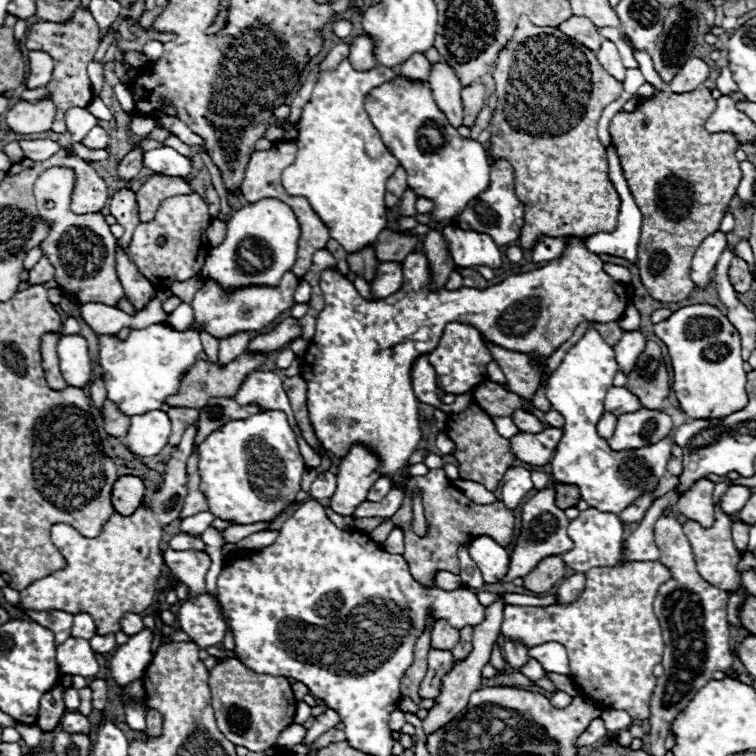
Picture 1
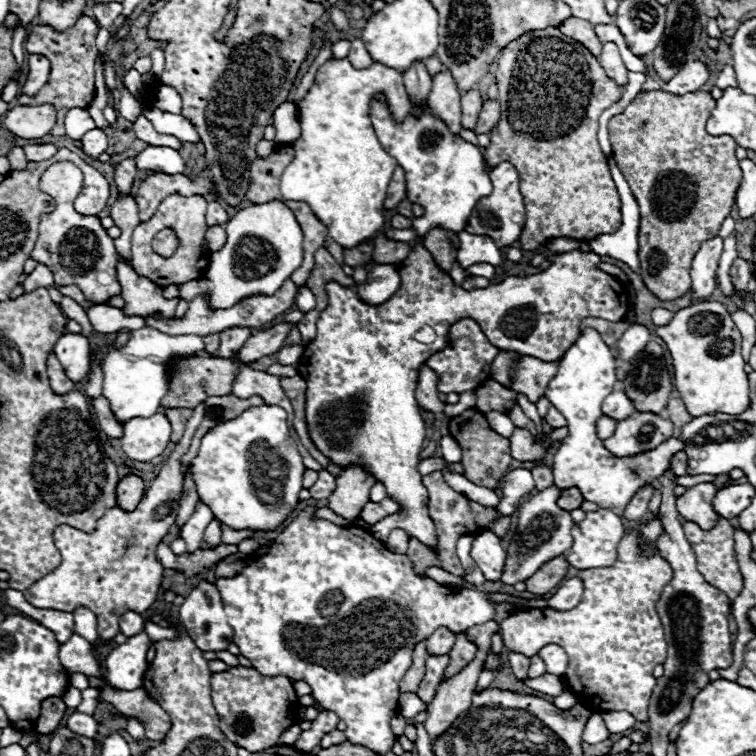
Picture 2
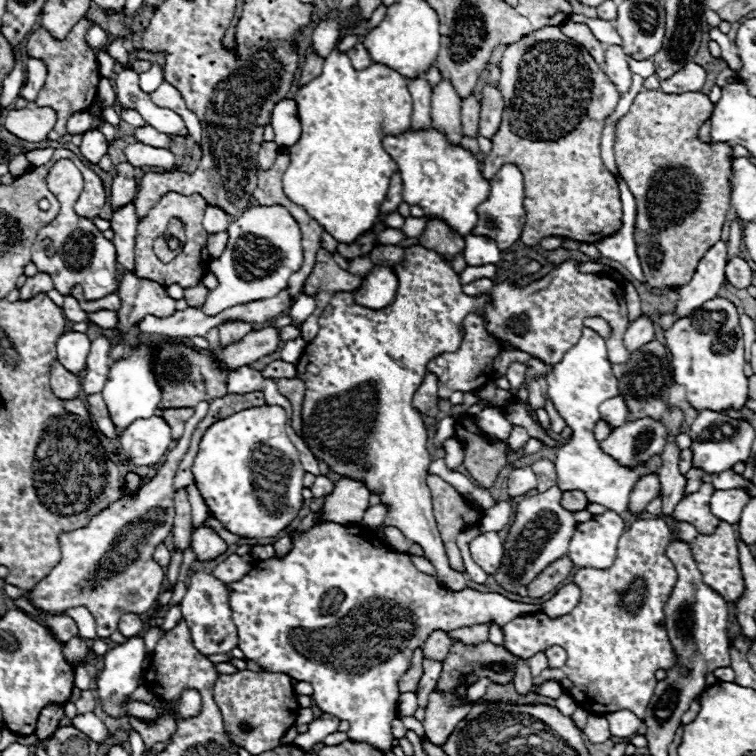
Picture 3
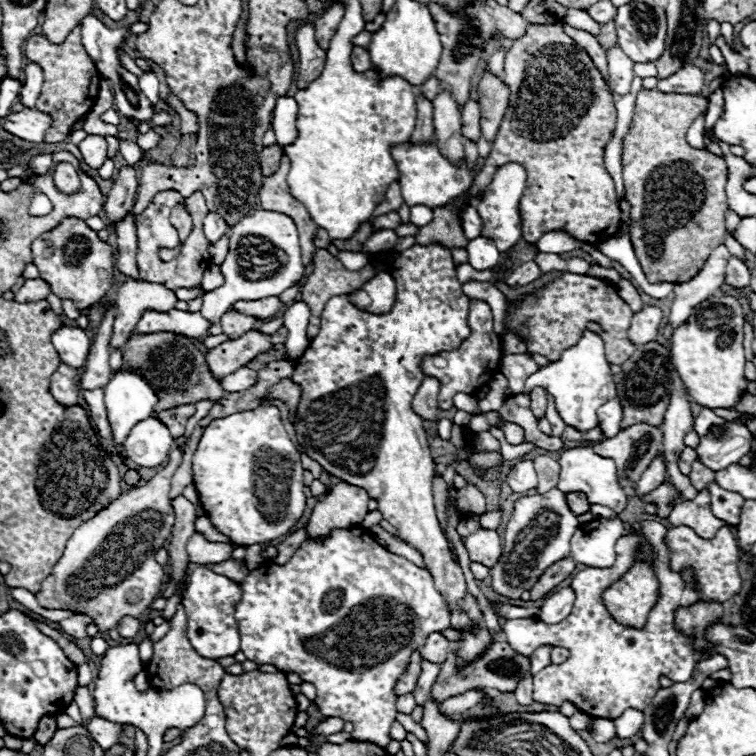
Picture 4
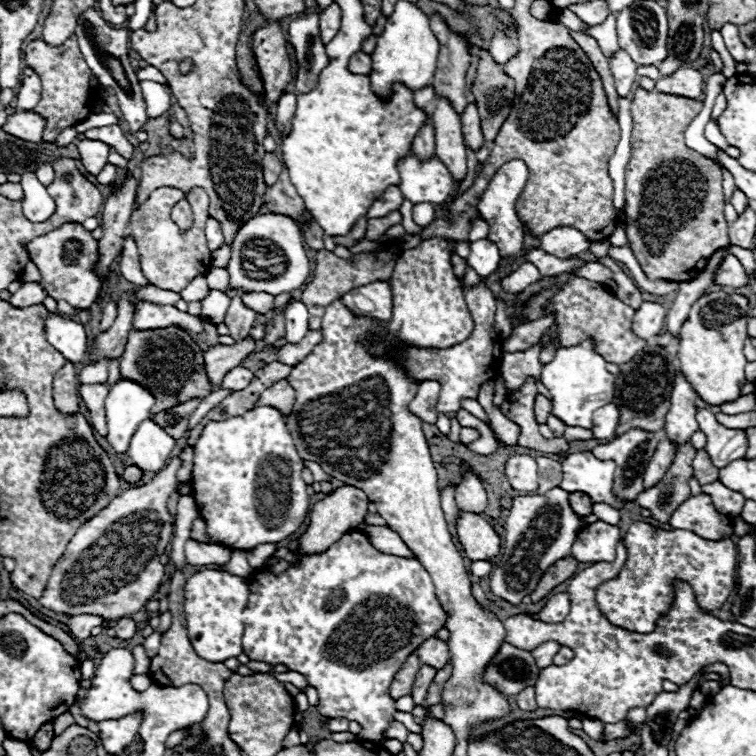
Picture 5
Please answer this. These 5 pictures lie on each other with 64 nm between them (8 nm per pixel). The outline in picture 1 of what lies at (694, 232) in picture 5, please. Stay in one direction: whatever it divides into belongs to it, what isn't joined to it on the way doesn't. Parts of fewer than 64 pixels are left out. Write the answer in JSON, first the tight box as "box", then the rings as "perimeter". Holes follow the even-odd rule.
{"box":[610,88,742,302],"perimeter":[[[708,88],[668,94],[656,92],[638,102],[634,112],[620,112],[610,122],[610,136],[620,158],[624,178],[642,212],[642,234],[638,244],[638,270],[644,288],[658,302],[680,302],[690,296],[694,282],[690,280],[690,262],[700,242],[720,228],[720,222],[742,180],[738,160],[734,156],[738,140],[730,132],[710,134],[704,124],[716,108],[716,100]]]}

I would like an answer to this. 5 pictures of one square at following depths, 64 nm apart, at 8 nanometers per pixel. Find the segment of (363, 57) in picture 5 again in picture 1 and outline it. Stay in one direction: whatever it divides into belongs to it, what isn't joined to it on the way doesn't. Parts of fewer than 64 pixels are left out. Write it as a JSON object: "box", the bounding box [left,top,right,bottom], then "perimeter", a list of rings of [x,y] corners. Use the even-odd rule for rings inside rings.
{"box":[348,36,378,70],"perimeter":[[[356,36],[352,42],[350,42],[350,56],[348,60],[352,62],[352,66],[356,70],[370,70],[374,68],[378,62],[374,58],[374,42],[368,38],[368,36]]]}

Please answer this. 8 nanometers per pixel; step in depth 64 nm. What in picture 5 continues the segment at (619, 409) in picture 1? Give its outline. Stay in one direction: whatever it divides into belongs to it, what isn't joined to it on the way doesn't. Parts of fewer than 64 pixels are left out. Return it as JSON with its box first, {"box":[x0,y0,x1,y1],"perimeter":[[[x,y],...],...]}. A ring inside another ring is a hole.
{"box":[590,404,618,440],"perimeter":[[[606,404],[594,412],[590,430],[594,432],[594,438],[608,440],[614,436],[616,426],[618,426],[618,408],[616,404]]]}

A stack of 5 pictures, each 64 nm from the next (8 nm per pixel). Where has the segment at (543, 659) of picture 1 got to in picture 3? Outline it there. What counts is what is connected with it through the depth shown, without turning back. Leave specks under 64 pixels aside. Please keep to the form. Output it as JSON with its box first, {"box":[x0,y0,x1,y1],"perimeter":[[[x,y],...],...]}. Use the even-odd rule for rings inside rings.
{"box":[546,646,568,668],"perimeter":[[[560,646],[548,648],[548,650],[546,650],[546,656],[548,656],[548,666],[550,666],[550,668],[562,668],[562,666],[566,664],[566,658],[568,658],[566,650],[560,648]]]}

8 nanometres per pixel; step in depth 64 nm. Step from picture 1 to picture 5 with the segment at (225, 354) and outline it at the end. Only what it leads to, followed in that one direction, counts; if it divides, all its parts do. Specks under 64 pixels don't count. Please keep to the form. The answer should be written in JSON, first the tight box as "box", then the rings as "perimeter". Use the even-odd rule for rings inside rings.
{"box":[224,296,256,338],"perimeter":[[[240,296],[232,298],[226,318],[224,318],[224,324],[230,328],[230,336],[244,338],[250,332],[250,328],[254,326],[254,320],[256,320],[256,312],[252,308],[246,308],[242,304]]]}

